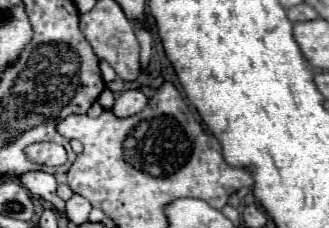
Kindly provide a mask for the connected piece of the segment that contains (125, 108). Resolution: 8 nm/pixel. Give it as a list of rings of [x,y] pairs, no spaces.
[[[131,89],[131,91],[123,91],[113,105],[113,113],[117,117],[131,117],[135,113],[139,113],[143,107],[147,105],[147,97],[145,93],[141,93],[139,89]]]

